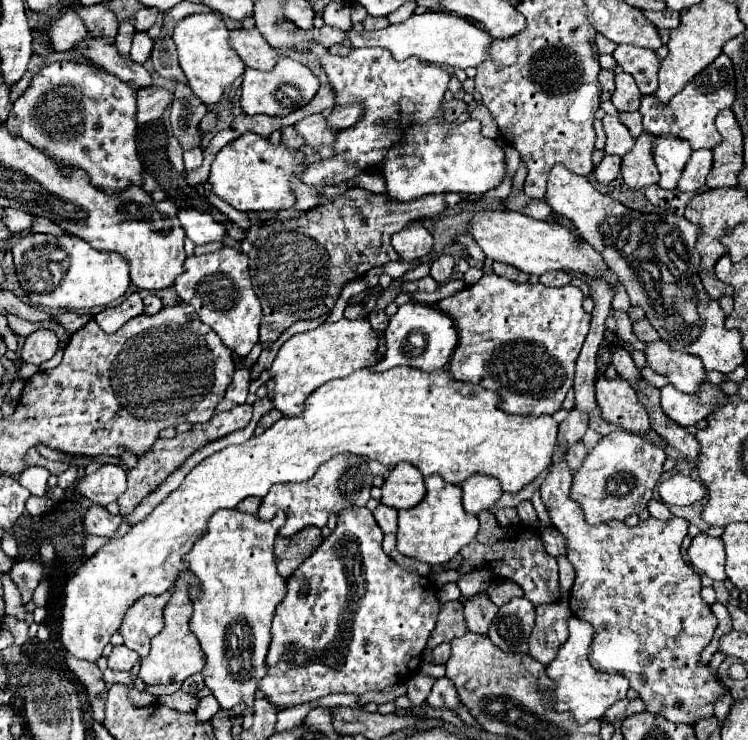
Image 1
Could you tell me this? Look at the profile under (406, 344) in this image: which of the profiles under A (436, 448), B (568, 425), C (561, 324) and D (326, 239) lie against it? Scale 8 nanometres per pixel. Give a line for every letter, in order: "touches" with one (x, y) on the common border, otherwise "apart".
A: touches (410, 366)
B: apart
C: touches (456, 330)
D: apart

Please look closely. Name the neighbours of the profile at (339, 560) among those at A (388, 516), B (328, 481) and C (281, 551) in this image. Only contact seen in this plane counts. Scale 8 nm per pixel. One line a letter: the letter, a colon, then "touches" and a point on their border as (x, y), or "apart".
A: touches (376, 523)
B: touches (350, 507)
C: touches (306, 559)

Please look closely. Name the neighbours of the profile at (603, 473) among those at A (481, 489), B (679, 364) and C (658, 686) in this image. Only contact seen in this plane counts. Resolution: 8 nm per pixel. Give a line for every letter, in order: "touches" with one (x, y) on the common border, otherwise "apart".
A: apart
B: apart
C: touches (583, 510)

